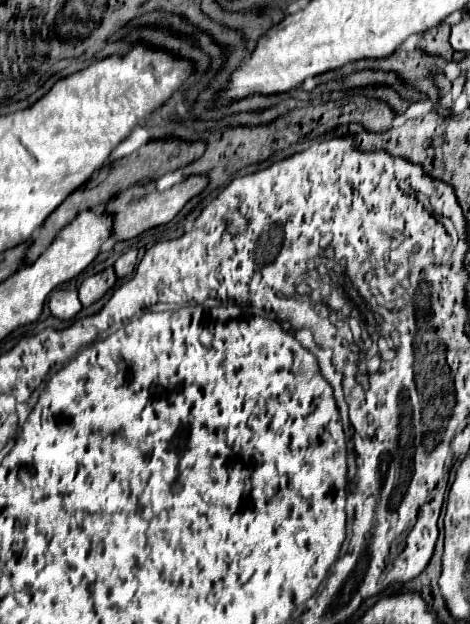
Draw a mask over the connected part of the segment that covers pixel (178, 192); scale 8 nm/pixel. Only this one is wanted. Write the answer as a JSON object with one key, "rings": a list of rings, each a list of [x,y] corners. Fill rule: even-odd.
{"rings":[[[203,175],[187,177],[185,181],[173,185],[171,189],[167,189],[163,193],[159,193],[155,189],[155,183],[143,183],[143,185],[129,187],[127,191],[119,193],[117,197],[113,197],[105,205],[105,213],[111,213],[113,215],[113,231],[111,231],[111,237],[115,241],[127,241],[127,239],[133,239],[133,237],[137,237],[139,233],[143,233],[147,229],[153,229],[153,227],[159,227],[159,225],[169,223],[183,209],[183,205],[191,197],[199,195],[205,187],[207,187],[207,179]]]}

